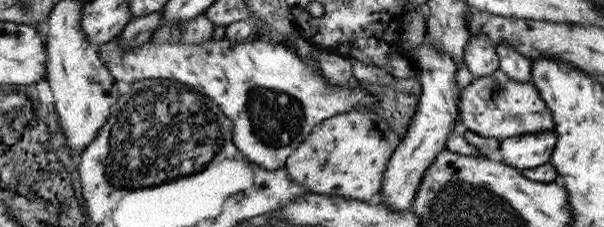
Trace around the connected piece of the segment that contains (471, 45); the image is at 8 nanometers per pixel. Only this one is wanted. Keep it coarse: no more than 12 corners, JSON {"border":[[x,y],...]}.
{"border":[[470,37],[463,57],[474,78],[500,69],[495,46]]}

